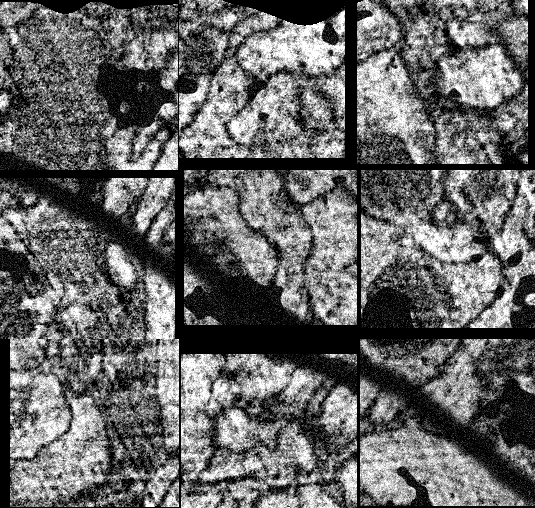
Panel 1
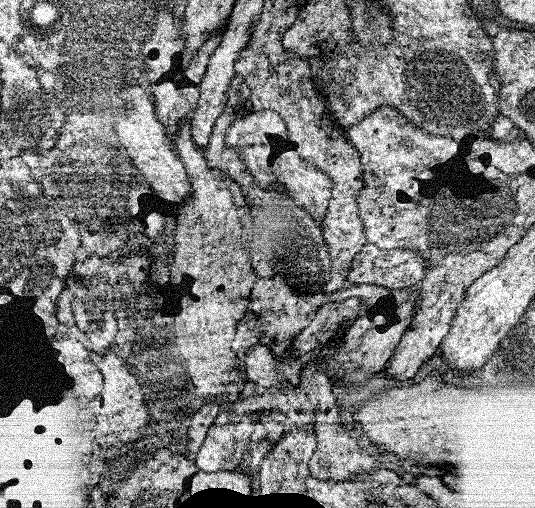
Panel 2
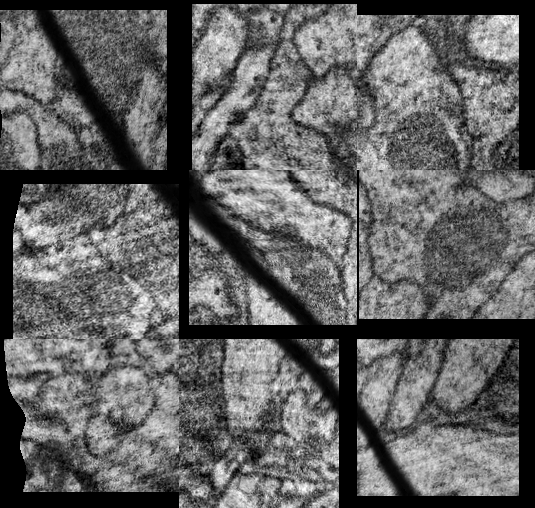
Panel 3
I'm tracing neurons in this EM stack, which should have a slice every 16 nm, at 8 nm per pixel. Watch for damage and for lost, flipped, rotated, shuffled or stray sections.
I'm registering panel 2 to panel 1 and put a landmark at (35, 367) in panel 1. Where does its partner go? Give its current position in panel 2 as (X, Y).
(52, 332)

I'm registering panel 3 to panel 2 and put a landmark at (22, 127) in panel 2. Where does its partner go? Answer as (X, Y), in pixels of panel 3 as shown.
(87, 199)

